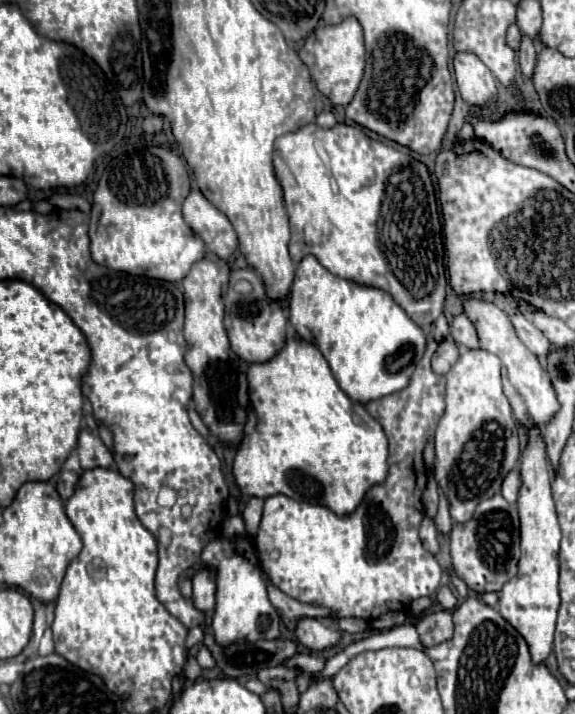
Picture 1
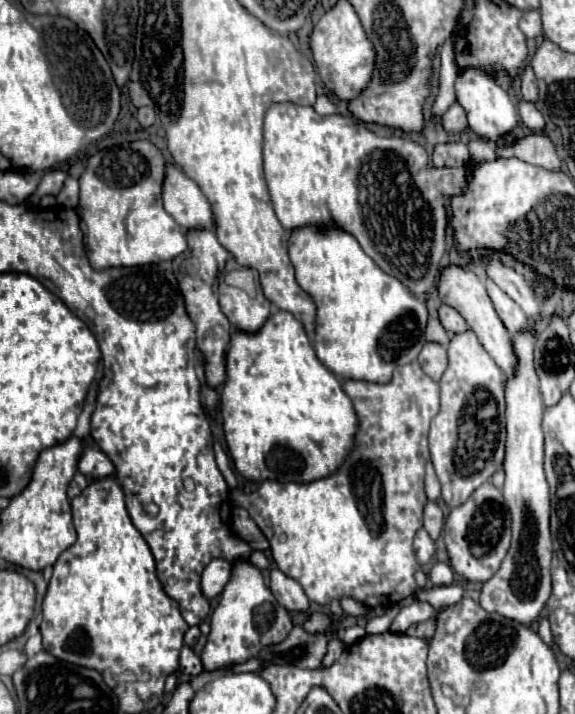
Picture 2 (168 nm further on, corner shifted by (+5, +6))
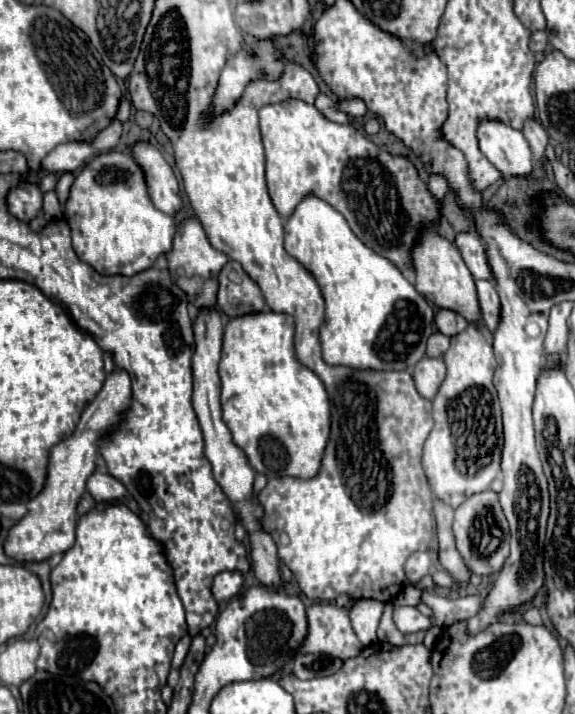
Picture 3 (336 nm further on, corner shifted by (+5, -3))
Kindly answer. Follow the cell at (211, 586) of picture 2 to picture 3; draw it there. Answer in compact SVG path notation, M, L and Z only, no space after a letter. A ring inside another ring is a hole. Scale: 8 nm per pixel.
M220 572L212 580L212 594L218 602L230 600L232 596L236 596L240 592L242 582L244 582L244 578L240 572Z

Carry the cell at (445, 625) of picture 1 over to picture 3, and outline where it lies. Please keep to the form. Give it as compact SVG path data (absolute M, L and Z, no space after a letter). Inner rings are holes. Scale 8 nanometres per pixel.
M386 604L380 626L378 626L378 638L390 642L392 646L404 646L404 644L420 644L424 640L424 632L416 632L416 634L404 634L396 628L396 624L392 622L392 604Z

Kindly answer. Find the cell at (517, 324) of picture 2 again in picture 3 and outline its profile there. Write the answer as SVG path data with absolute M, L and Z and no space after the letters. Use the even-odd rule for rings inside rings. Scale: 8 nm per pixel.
M478 280L476 290L478 290L480 308L482 308L482 320L484 320L486 328L494 334L496 328L500 326L500 314L502 314L498 292L496 292L494 284L490 284L486 280Z

